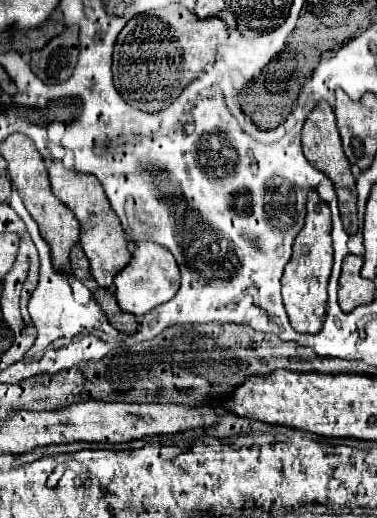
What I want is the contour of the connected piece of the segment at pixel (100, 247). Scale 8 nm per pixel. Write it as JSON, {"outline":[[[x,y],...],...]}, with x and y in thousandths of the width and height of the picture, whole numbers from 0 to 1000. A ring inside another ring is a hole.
{"outline":[[[141,311],[141,319],[130,319],[130,346],[135,346],[141,376],[199,411],[199,419],[215,434],[215,465],[210,469],[236,496],[247,535],[257,539],[257,546],[268,546],[268,554],[279,554],[279,558],[300,554],[300,535],[342,508],[347,485],[342,485],[337,461],[326,458],[321,427],[310,423],[310,415],[300,415],[300,403],[289,400],[289,384],[268,361],[268,353],[257,346],[247,346],[247,338],[215,338],[204,330],[172,326],[162,311]]]}

